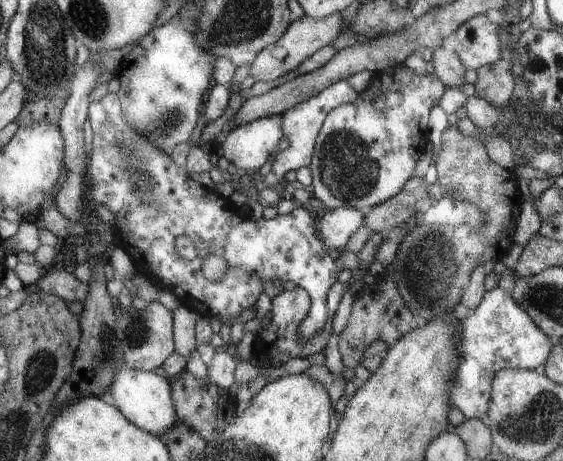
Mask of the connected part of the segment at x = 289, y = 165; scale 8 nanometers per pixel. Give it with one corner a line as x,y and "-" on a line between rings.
340,79
330,84
328,88
324,88
322,92
314,94
312,98
308,98
306,102
300,102
292,108
282,113
282,134
288,140
288,146
282,152
275,155
270,172
277,179
282,179
288,170
296,170
302,166
309,166
313,156
314,141
317,140
317,134
324,124
325,117
328,116
330,110
340,106
340,104
348,104
357,97
357,92
354,90
345,79

